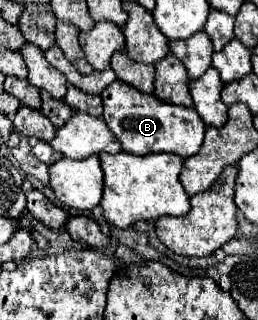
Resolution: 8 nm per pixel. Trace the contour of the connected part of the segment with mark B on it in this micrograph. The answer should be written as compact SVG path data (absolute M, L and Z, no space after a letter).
M114 80L100 96L104 100L102 118L112 130L112 134L120 140L122 150L140 156L152 152L172 152L182 158L188 158L192 154L198 154L204 142L206 124L194 108L164 102L154 94L140 92L120 80Z

